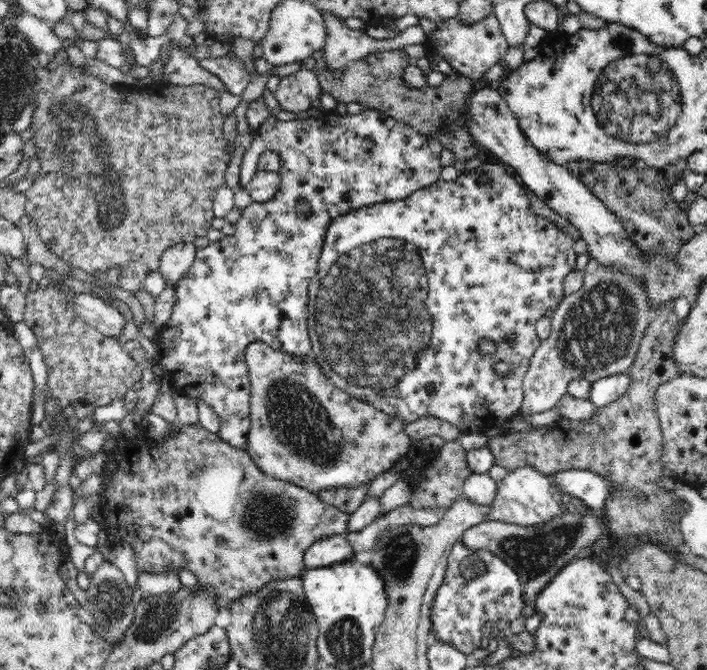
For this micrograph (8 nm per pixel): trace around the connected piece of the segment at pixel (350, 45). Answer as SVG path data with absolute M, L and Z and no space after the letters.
M321 12L326 21L326 41L323 58L331 75L336 70L344 70L350 62L356 62L364 55L378 53L381 50L402 49L409 44L423 42L420 25L413 26L408 32L388 40L370 38L366 32L358 32L347 26L340 16Z

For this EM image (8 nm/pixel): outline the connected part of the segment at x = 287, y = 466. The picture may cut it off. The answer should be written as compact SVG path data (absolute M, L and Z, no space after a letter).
M253 343L246 350L245 359L247 362L250 379L250 426L247 436L245 451L252 457L252 460L259 466L259 469L276 480L290 482L292 485L304 488L310 492L328 490L332 488L356 488L360 484L370 484L377 474L388 471L404 456L409 456L411 438L404 432L405 424L396 417L384 413L346 392L338 389L328 375L320 369L314 356L300 357L300 355L290 355L270 348L263 343Z

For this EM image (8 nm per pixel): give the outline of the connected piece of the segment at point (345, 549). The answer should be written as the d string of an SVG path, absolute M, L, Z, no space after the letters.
M344 535L318 539L304 551L303 563L306 569L327 567L354 557L355 550Z

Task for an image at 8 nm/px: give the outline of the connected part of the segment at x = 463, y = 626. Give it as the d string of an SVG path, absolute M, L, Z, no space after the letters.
M461 540L453 544L442 584L431 608L431 636L440 642L471 654L480 647L480 629L499 620L516 620L526 605L520 577L504 559L488 550L472 550Z

